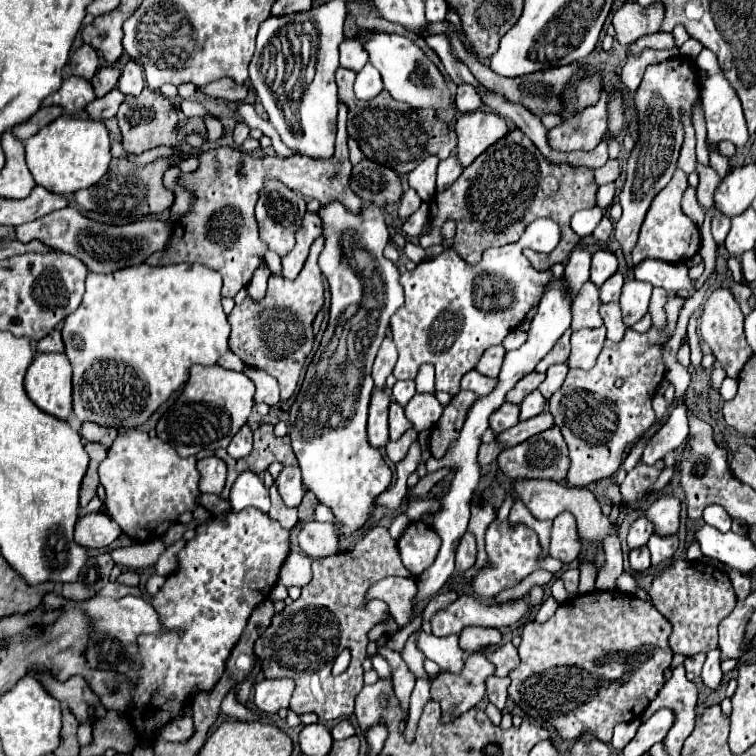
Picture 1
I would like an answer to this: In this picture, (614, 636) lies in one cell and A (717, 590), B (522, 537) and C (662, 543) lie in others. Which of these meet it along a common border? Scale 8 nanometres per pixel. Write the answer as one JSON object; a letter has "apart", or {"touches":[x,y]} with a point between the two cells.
{"A":{"touches":[669,622]},"B":"apart","C":"apart"}

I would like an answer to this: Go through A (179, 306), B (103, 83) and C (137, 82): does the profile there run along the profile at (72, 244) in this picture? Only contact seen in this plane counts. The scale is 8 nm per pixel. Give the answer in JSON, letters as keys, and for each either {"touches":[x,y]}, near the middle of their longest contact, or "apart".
{"A":{"touches":[116,270]},"B":"apart","C":"apart"}

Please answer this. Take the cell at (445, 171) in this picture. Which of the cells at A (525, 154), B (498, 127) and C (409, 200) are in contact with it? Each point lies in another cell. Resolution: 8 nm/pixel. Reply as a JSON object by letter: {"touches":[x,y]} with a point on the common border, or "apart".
{"A":{"touches":[452,182]},"B":{"touches":[458,161]},"C":"apart"}

